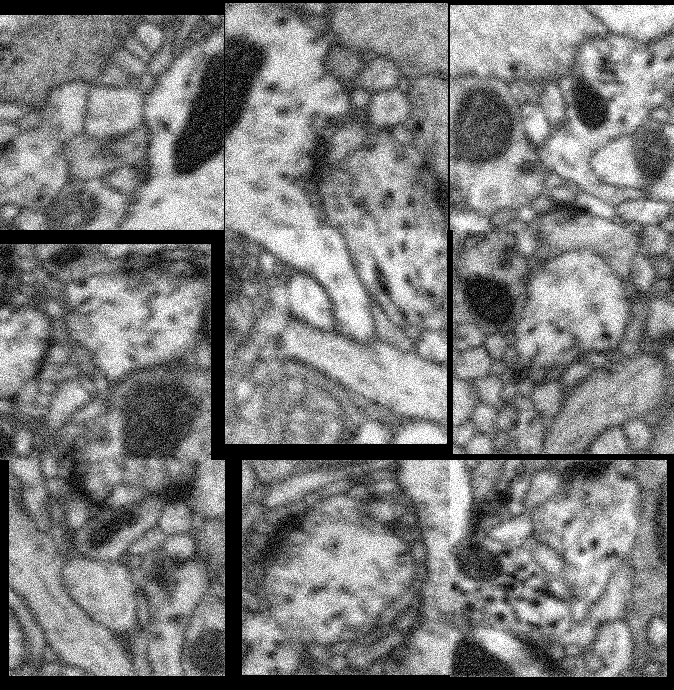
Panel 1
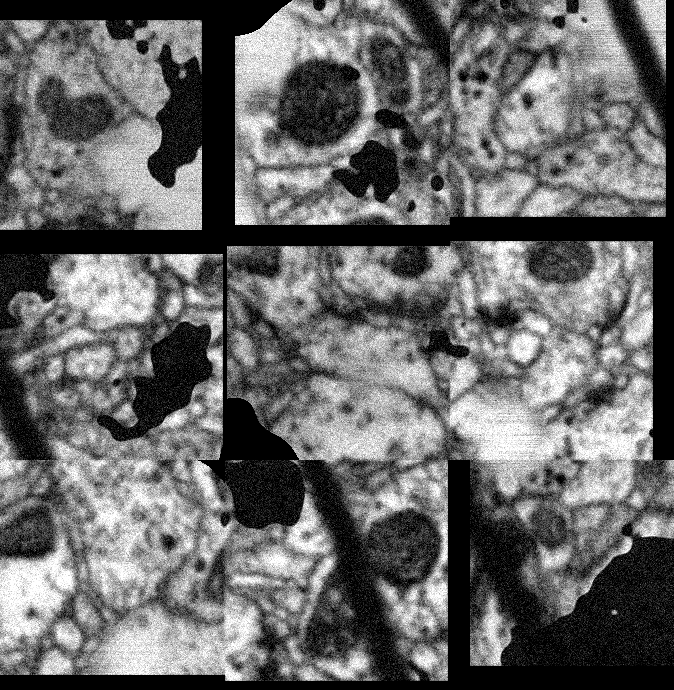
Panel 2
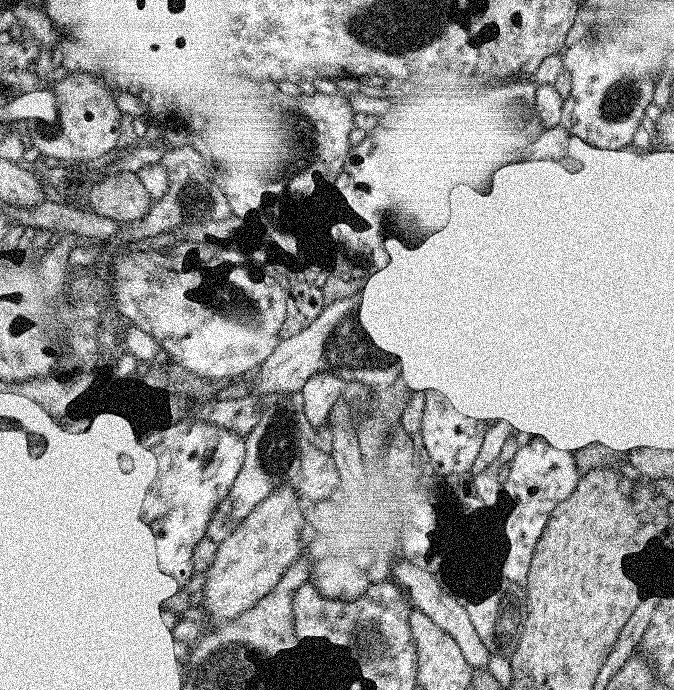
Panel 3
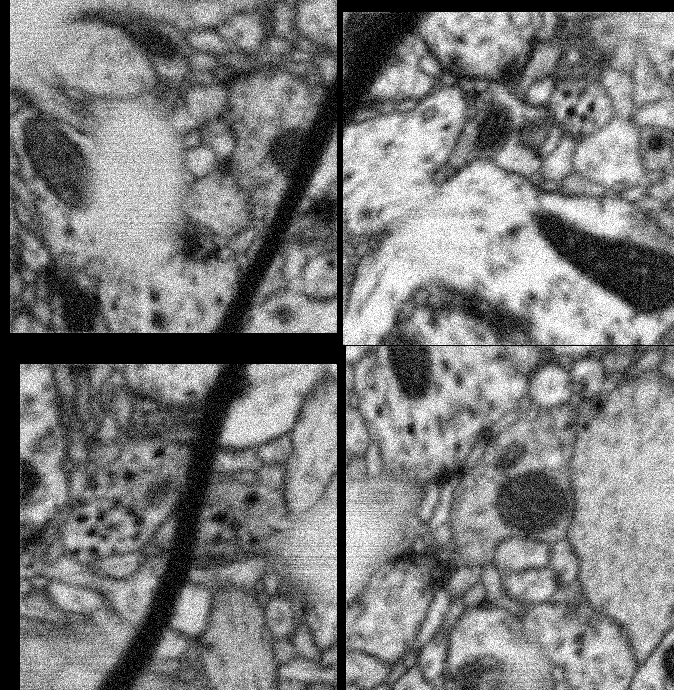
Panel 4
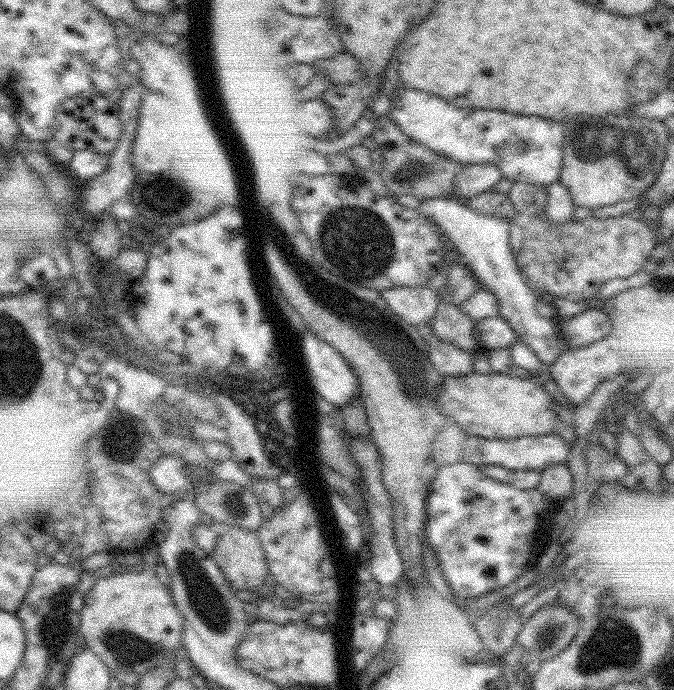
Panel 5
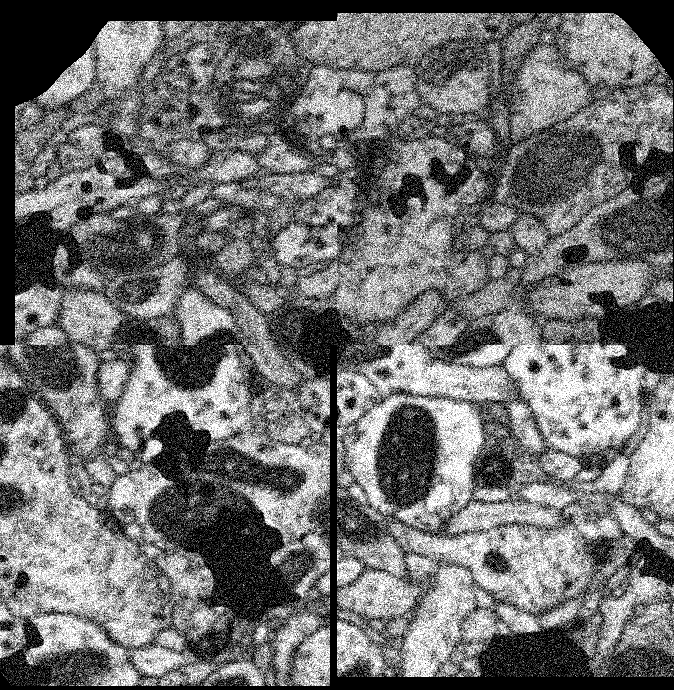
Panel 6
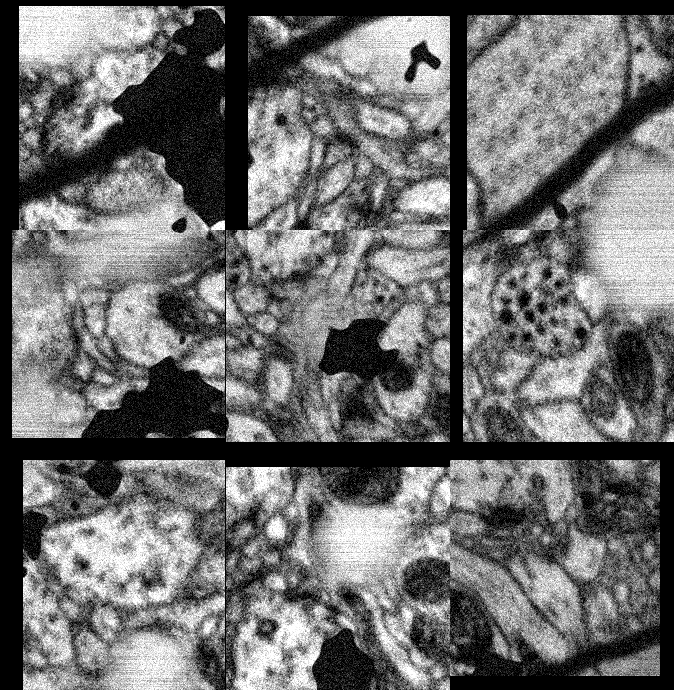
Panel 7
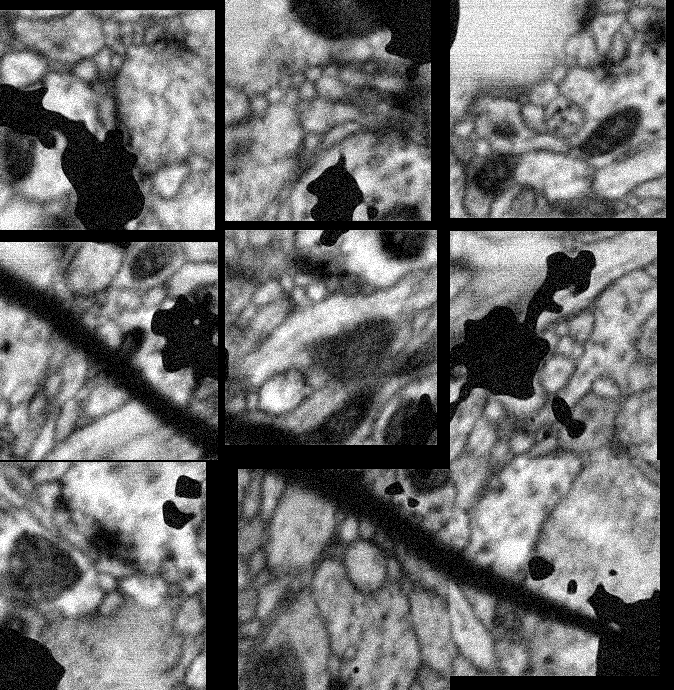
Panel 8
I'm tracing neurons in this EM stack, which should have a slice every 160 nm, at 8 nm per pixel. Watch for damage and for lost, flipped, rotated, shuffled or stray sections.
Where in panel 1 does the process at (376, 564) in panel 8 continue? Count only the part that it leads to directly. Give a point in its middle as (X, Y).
(655, 238)

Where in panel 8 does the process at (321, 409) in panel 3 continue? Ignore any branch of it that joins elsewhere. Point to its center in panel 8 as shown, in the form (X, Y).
(281, 394)

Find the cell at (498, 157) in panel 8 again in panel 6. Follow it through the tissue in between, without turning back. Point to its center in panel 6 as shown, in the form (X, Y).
(138, 341)

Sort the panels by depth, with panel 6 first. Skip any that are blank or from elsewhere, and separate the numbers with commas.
6, 3, 8, 5, 7, 2, 4, 1

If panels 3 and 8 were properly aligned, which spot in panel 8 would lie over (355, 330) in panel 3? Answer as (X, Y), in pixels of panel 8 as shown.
(322, 346)

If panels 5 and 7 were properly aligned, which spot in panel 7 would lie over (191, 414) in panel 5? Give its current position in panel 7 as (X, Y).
(402, 634)

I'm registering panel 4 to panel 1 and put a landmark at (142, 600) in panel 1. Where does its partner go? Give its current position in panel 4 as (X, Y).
(96, 86)

